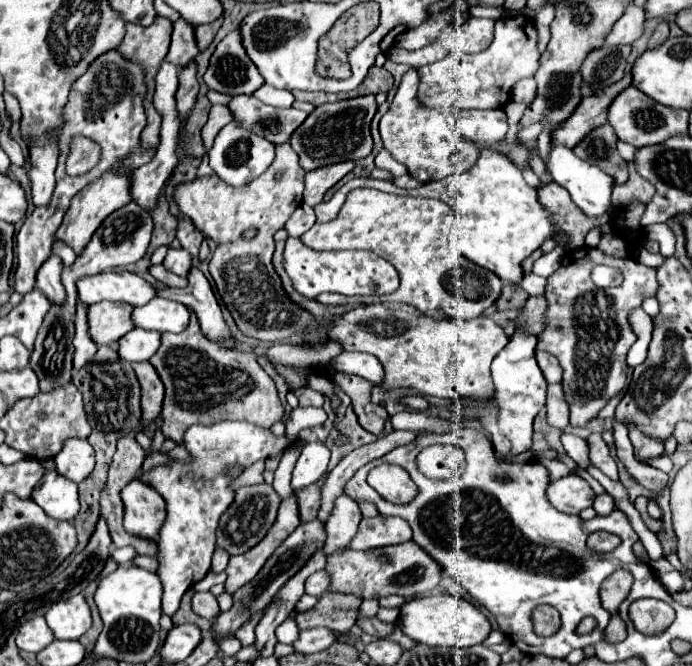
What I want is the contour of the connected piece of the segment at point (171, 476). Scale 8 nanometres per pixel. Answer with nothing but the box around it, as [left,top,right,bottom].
[138,421,286,617]

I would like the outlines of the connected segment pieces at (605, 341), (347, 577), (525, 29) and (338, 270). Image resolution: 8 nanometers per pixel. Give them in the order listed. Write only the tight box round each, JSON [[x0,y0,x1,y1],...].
[[538,247,658,427],[326,541,442,597],[418,15,538,111],[284,237,400,299]]

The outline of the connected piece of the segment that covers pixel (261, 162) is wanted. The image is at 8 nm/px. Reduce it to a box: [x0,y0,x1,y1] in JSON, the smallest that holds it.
[208,121,276,187]

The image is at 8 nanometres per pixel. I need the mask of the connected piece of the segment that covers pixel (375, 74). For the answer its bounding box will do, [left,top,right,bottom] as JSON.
[326,65,392,103]

